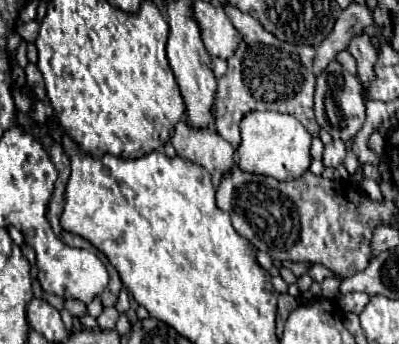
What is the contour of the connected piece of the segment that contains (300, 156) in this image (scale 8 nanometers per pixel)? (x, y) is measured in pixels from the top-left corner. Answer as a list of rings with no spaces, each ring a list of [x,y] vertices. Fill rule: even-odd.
[[[253,112],[241,120],[241,146],[237,148],[239,166],[245,172],[271,176],[275,180],[293,180],[309,170],[311,134],[291,114]]]

